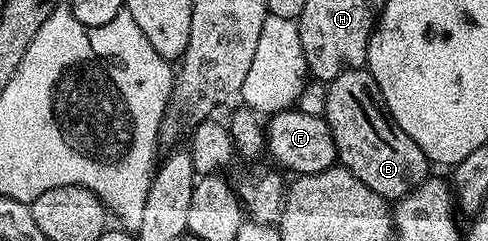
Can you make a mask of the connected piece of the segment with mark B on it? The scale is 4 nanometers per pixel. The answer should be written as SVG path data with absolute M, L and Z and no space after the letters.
M369 69L346 70L331 80L326 86L324 117L338 149L338 162L380 197L387 200L403 198L431 177L430 159L420 144L394 122Z

